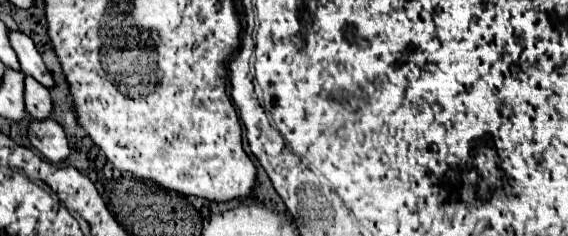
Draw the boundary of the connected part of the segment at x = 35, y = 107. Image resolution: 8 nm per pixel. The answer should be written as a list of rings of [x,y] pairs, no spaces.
[[[26,77],[26,111],[34,121],[44,121],[52,115],[52,99],[50,99],[50,91],[36,83],[36,79]]]

